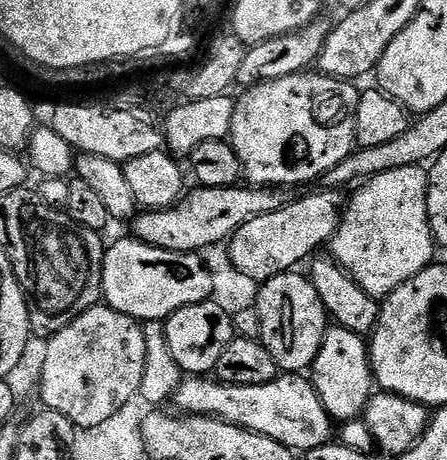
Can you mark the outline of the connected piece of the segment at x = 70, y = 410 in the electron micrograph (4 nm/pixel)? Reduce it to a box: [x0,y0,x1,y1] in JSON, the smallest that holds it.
[42,306,146,429]

